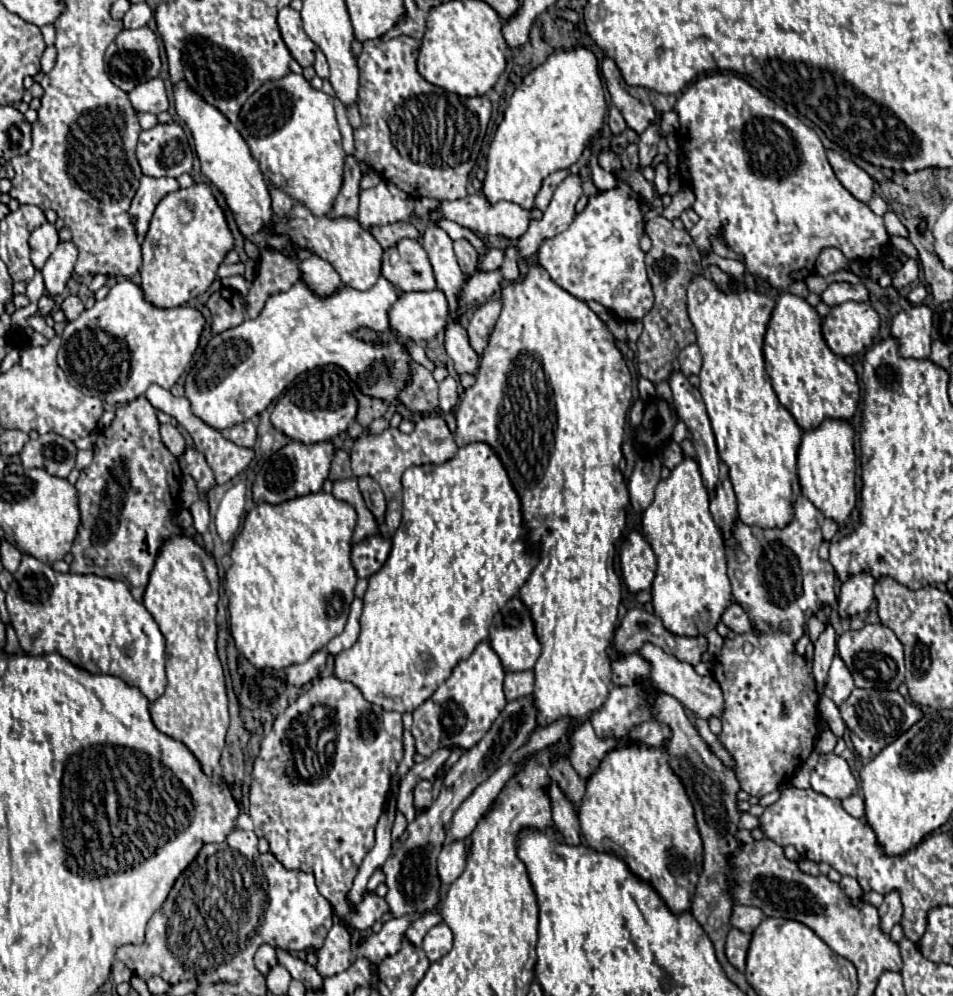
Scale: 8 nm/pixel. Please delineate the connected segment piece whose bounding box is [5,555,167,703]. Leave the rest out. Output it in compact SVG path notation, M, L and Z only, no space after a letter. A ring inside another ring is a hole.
M23 555L5 601L25 655L55 651L79 669L123 679L129 687L137 687L149 703L165 693L165 639L151 613L133 599L123 581L57 573L35 557Z

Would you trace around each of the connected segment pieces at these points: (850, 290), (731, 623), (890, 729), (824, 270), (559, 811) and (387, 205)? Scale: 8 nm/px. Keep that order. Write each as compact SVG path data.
M833 283L825 289L821 299L829 307L841 305L845 301L863 303L863 301L869 301L869 289L863 283Z
M733 603L725 613L723 613L723 619L721 619L729 629L733 629L735 633L749 633L753 631L753 623L751 619L747 617L747 613L741 609L741 605Z
M853 689L853 693L839 707L839 711L851 733L851 741L855 745L857 755L865 759L875 757L883 747L887 747L899 735L909 731L923 717L923 711L917 705L905 701L905 697L899 691L883 689Z
M827 247L821 251L821 255L817 257L817 263L815 263L815 273L817 275L831 275L835 271L849 271L849 259L839 251L839 249L833 249L833 247Z
M551 783L549 795L553 801L553 821L555 825L561 825L561 835L565 837L567 845L581 845L581 833L579 833L579 819L575 815L573 805L563 797L563 791L557 783Z
M381 181L379 185L361 191L357 221L363 229L381 227L397 221L407 221L413 215L415 201L397 189L391 181Z

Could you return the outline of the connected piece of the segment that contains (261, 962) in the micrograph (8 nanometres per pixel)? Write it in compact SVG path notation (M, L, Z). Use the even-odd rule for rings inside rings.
M261 945L261 947L257 949L257 953L255 953L255 967L257 967L263 975L267 975L267 971L269 971L271 967L275 967L275 965L277 965L275 949L273 949L271 945Z

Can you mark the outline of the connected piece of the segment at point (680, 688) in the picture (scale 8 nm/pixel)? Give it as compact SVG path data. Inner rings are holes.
M645 643L639 651L639 657L643 657L649 667L651 667L651 675L649 681L659 689L665 691L669 695L673 695L677 701L681 701L685 707L689 707L697 717L709 719L709 715L721 715L721 705L723 705L723 695L721 695L721 687L713 677L701 677L695 673L695 669L691 665L685 665L683 661L677 661L677 657L673 657L671 653L665 653L661 647L653 645L653 643Z

